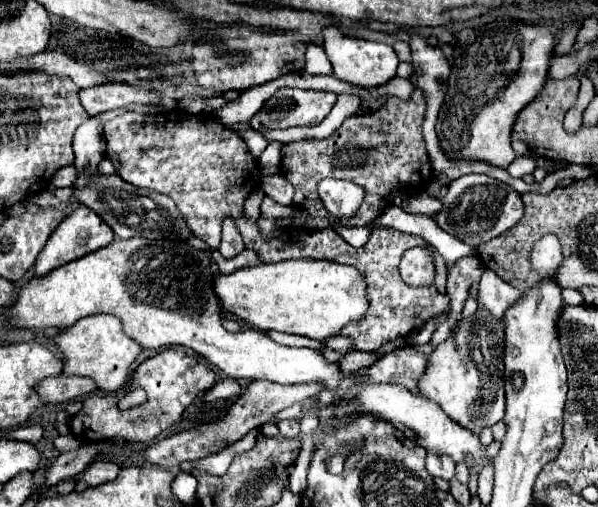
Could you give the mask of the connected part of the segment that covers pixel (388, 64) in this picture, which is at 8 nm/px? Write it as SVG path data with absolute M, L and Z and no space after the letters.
M324 28L322 34L323 40L325 40L323 42L325 54L333 66L333 74L339 80L359 86L359 88L377 88L395 78L399 58L391 46L381 44L381 42L363 40L363 38L345 36L343 32L339 32L339 28Z

